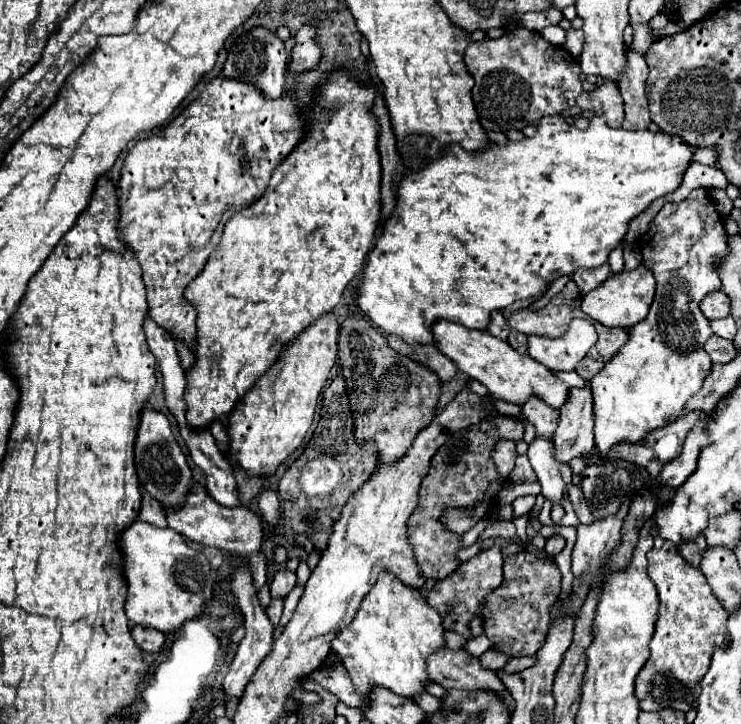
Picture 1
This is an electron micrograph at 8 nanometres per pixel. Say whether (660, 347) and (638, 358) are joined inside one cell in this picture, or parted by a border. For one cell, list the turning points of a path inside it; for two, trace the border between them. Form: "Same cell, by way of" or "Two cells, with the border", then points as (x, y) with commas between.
Same cell, by way of (649, 350)

